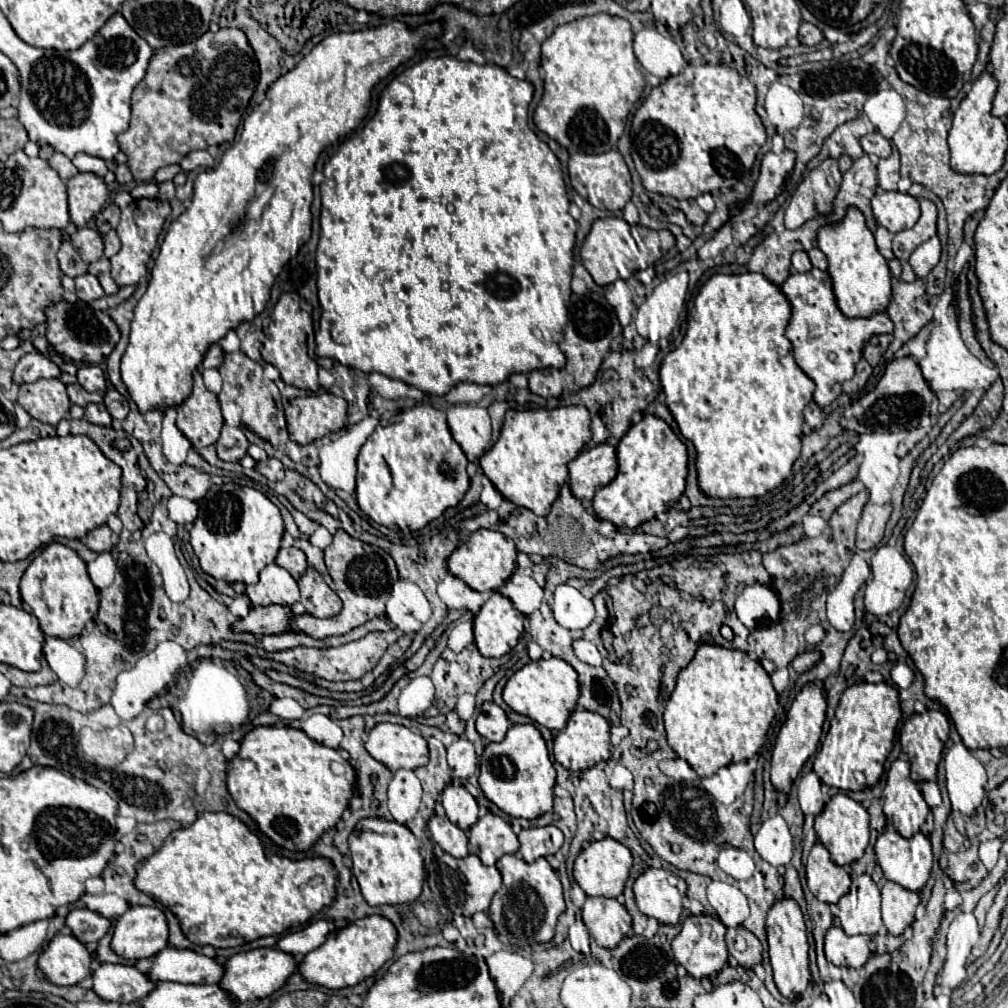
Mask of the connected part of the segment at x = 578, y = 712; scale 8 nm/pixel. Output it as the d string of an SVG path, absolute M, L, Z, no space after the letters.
M576 707L568 719L566 729L558 731L554 737L554 759L570 771L582 771L594 767L600 761L608 761L608 757L610 757L610 723L598 713L590 713L582 707Z

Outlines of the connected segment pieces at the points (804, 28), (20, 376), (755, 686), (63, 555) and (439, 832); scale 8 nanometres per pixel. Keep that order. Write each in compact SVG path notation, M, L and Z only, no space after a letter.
M802 23L800 25L800 33L798 33L798 41L802 45L808 45L808 47L816 47L824 41L822 37L822 31L818 27L814 27L812 23Z
M28 353L24 355L14 369L14 383L22 385L22 383L32 383L36 379L50 379L50 377L60 377L62 371L56 363L52 363L50 359L46 359L40 353Z
M702 645L694 659L680 671L674 693L670 695L664 711L664 725L668 735L668 745L676 755L698 773L698 777L712 777L720 767L730 763L748 761L758 753L766 741L768 727L778 709L778 693L772 687L772 681L764 667L750 659L746 653L736 649L724 649L718 645Z
M50 543L34 557L20 581L20 595L38 617L42 631L60 639L78 637L98 611L98 589L88 577L86 563L62 543Z
M434 815L428 821L428 829L430 829L432 841L438 843L442 847L442 851L450 853L456 859L464 859L464 855L468 855L466 833L460 827L456 827L454 823L450 823L446 817Z

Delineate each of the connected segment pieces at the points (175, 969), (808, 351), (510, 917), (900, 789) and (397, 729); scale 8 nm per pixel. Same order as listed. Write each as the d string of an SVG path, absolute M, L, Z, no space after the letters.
M166 947L152 959L152 969L146 975L154 983L218 983L222 973L222 965L206 955L200 955L192 949Z
M812 269L806 273L792 273L782 285L780 289L784 291L790 307L792 307L792 317L790 323L786 327L786 339L792 343L792 351L794 351L794 361L796 365L814 381L816 389L814 389L814 403L818 407L826 407L830 405L840 393L842 393L842 383L852 379L854 375L854 365L860 361L862 357L862 347L866 345L866 341L872 335L882 335L882 333L892 333L894 325L890 321L890 317L886 313L878 313L870 319L848 319L840 313L840 309L836 307L836 299L832 293L832 279L826 271L820 269Z
M504 855L496 863L502 875L502 887L492 897L492 905L488 909L488 917L494 923L494 931L498 933L504 945L514 949L532 947L526 943L548 943L554 939L554 929L558 917L564 913L566 905L562 899L562 885L558 881L556 871L542 857L534 863L526 863L518 855Z
M896 759L888 771L886 787L882 793L884 815L892 829L910 839L920 831L930 813L918 785L910 779L910 763Z
M380 723L368 731L366 751L390 771L416 769L428 763L428 745L422 735L394 723Z

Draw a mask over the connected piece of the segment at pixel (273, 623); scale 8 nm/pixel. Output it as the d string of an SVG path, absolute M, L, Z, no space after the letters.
M282 605L252 607L246 619L238 619L232 625L232 631L248 631L256 635L278 635L288 629L290 617L292 617L292 611Z

